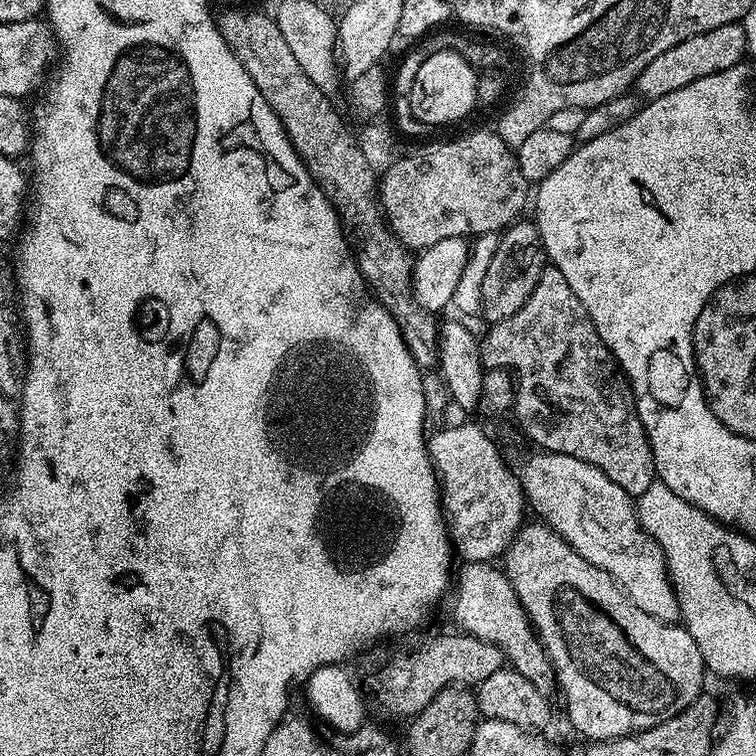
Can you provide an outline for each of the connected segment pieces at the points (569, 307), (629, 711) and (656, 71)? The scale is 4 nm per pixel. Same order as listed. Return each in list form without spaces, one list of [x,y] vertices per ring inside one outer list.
[[[551,266],[544,267],[538,278],[538,286],[534,286],[534,294],[530,294],[530,298],[526,298],[522,310],[518,310],[518,314],[510,314],[510,318],[491,325],[487,330],[489,332],[480,340],[480,361],[484,364],[485,369],[503,368],[514,377],[514,395],[510,412],[511,415],[516,415],[515,427],[519,428],[527,439],[529,436],[536,443],[537,449],[558,454],[570,454],[570,458],[578,458],[582,462],[594,465],[595,468],[608,475],[610,482],[618,482],[618,486],[622,486],[622,490],[626,490],[626,494],[633,498],[641,496],[648,487],[657,483],[658,477],[656,463],[652,457],[652,447],[640,421],[640,416],[636,413],[636,396],[631,390],[628,378],[620,371],[616,361],[612,359],[612,353],[602,342],[586,306],[582,306],[578,294],[574,294],[574,290],[570,290],[570,282],[566,282],[566,278],[562,278],[562,270]]]
[[[525,523],[515,538],[512,539],[512,543],[509,544],[507,552],[502,557],[502,571],[507,576],[508,581],[511,582],[518,596],[518,602],[526,610],[537,636],[543,642],[545,650],[548,651],[548,657],[556,671],[559,695],[564,695],[564,708],[568,711],[569,722],[582,735],[588,736],[584,738],[589,741],[617,740],[620,736],[632,736],[635,732],[644,732],[647,728],[658,726],[662,722],[674,718],[682,710],[686,710],[686,706],[690,706],[696,701],[697,696],[701,695],[703,688],[700,687],[704,684],[704,676],[706,677],[704,659],[702,654],[698,654],[698,646],[694,643],[694,638],[690,638],[690,634],[679,623],[667,624],[650,614],[646,614],[646,610],[638,610],[638,606],[634,606],[634,602],[630,602],[630,598],[625,594],[624,589],[612,579],[610,574],[606,574],[598,566],[586,562],[582,558],[582,554],[575,552],[547,524],[535,523]]]
[[[738,22],[728,23],[726,26],[718,26],[717,29],[707,31],[705,34],[694,35],[685,42],[680,42],[677,46],[666,50],[665,54],[658,55],[649,66],[646,66],[645,70],[642,70],[635,87],[643,99],[657,100],[665,94],[670,94],[671,91],[690,85],[700,77],[706,77],[707,74],[714,74],[741,63],[746,55],[743,25]]]

